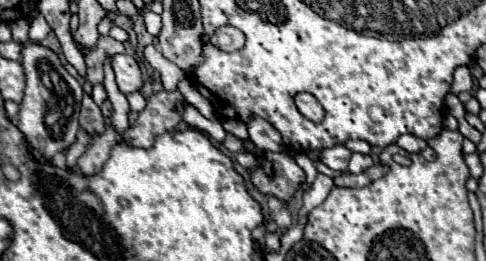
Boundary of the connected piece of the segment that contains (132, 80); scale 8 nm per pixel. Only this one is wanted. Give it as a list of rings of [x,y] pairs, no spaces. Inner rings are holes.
[[[116,54],[114,56],[114,74],[116,74],[116,84],[124,96],[132,92],[142,90],[142,74],[138,68],[138,62],[134,56],[128,54]]]

